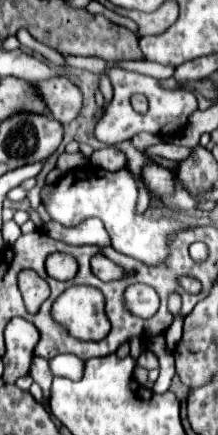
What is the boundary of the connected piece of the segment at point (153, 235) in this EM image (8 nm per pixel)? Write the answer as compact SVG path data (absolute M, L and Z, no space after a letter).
M86 165L62 175L56 181L54 193L48 197L44 205L52 221L58 221L66 227L74 227L84 219L98 217L104 223L112 247L116 251L134 257L146 265L164 263L166 255L170 255L170 239L176 235L176 231L186 231L188 227L184 227L174 217L164 217L158 213L148 215L148 211L138 213L136 201L138 201L136 181L126 169L120 169L118 173L110 173L96 165Z

